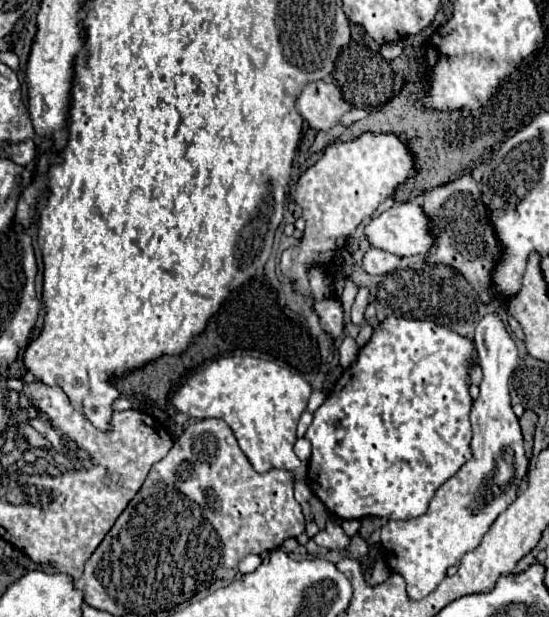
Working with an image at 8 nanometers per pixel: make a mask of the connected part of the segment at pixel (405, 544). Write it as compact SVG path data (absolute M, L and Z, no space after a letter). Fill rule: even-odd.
M484 316L474 336L478 364L484 372L480 396L472 404L472 460L468 460L450 480L446 480L430 502L426 514L410 520L390 520L382 528L382 546L392 572L404 576L412 600L428 596L446 578L450 566L474 550L492 522L512 504L518 484L526 476L528 458L522 448L522 432L510 408L508 382L518 360L514 340L506 334L500 316Z

